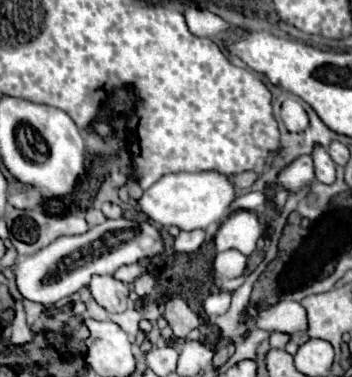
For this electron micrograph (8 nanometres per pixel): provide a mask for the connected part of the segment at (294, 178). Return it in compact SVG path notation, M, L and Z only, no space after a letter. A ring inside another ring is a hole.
M300 156L278 174L278 184L288 192L296 192L314 180L314 162L310 156Z

